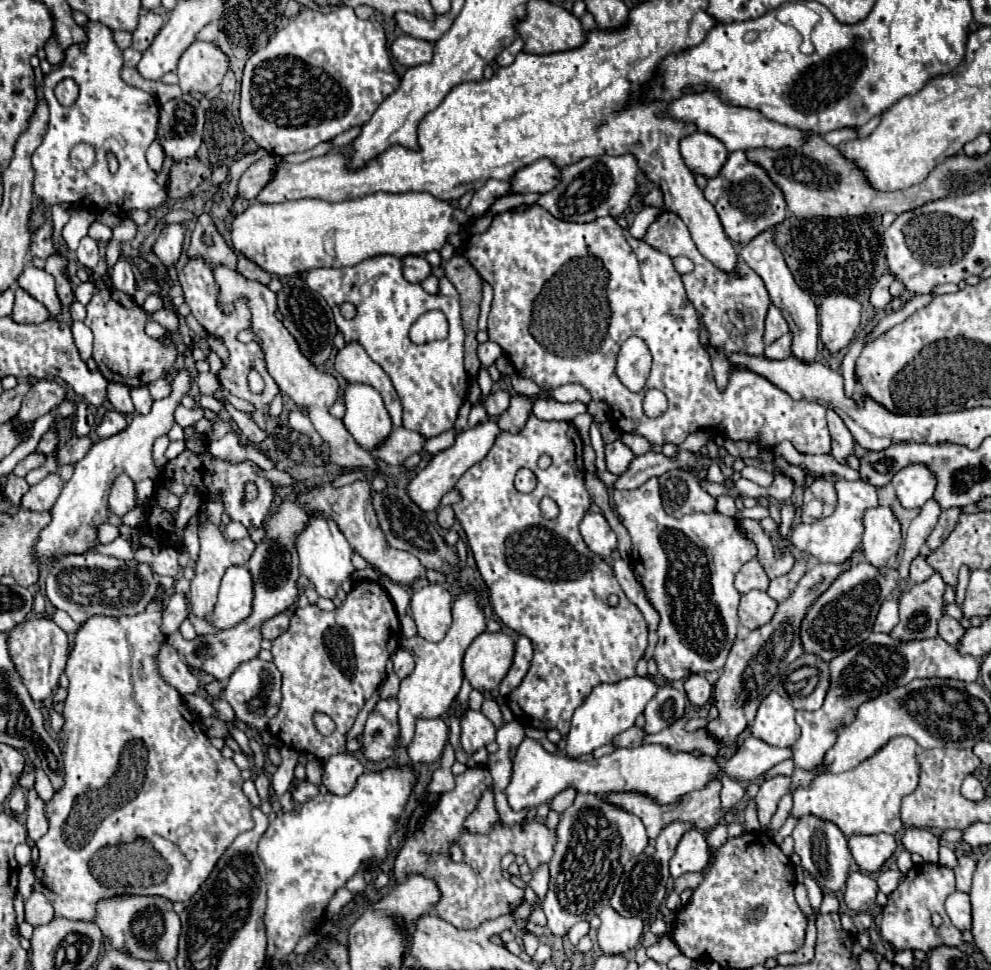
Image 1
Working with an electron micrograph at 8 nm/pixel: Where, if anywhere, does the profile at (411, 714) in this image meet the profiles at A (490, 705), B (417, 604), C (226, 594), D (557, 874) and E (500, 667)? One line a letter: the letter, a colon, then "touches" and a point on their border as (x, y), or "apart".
A: apart
B: touches (446, 632)
C: apart
D: apart
E: touches (466, 650)

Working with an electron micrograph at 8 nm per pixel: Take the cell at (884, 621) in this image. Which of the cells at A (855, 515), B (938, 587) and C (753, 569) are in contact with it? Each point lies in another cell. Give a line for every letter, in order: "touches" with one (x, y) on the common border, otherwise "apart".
A: apart
B: touches (897, 614)
C: apart

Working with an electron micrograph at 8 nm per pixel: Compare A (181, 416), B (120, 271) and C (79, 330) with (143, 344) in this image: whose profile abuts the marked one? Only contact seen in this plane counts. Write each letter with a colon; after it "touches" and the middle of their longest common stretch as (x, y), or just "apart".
A: apart
B: touches (119, 289)
C: touches (92, 335)

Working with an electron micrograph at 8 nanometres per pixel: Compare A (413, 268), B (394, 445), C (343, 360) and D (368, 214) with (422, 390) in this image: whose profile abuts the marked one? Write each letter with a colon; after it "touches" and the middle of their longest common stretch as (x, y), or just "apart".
A: touches (404, 276)
B: touches (413, 431)
C: touches (384, 373)
D: touches (354, 264)

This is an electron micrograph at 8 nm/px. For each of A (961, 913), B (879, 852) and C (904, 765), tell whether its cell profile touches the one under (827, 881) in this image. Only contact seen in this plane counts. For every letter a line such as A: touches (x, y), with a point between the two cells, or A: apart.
A: apart
B: touches (849, 849)
C: touches (826, 819)

